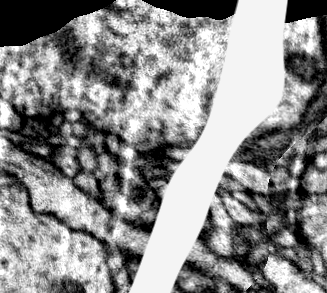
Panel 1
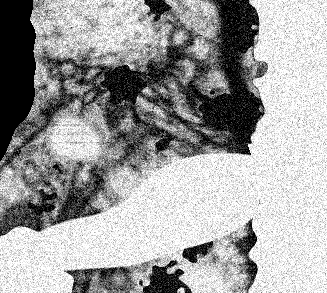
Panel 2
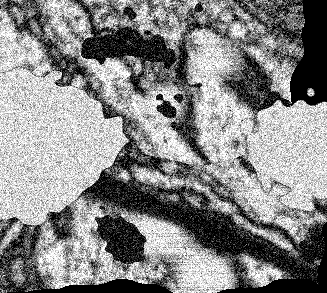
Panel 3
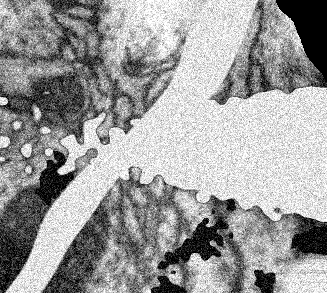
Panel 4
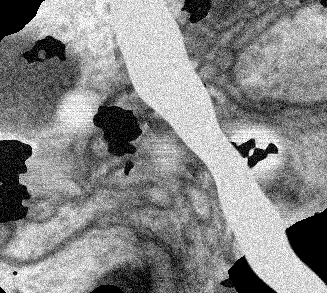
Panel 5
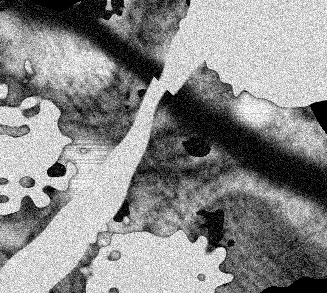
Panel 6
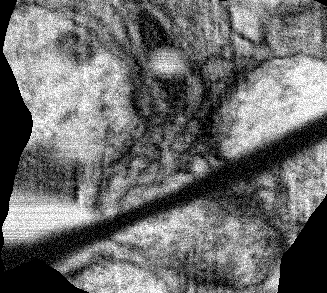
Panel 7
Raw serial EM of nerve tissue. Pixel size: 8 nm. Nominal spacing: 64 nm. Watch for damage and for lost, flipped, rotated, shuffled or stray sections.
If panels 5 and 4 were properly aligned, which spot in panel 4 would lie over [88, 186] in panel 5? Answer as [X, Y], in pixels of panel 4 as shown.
[169, 206]

